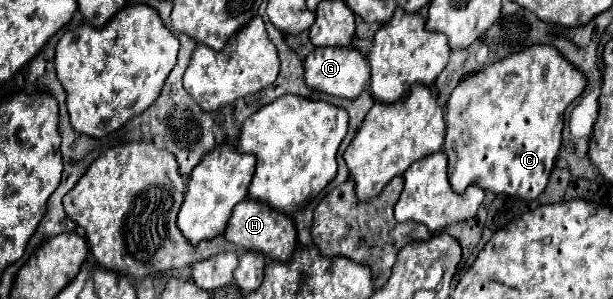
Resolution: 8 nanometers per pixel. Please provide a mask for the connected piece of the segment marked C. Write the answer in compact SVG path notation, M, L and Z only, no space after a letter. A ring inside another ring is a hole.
M532 45L462 79L446 107L444 153L448 155L448 177L452 189L456 193L464 193L466 187L480 185L484 191L504 193L520 199L536 199L548 183L560 149L564 111L576 97L582 95L584 87L586 77L550 45ZM488 175L494 177L494 183L480 183Z

